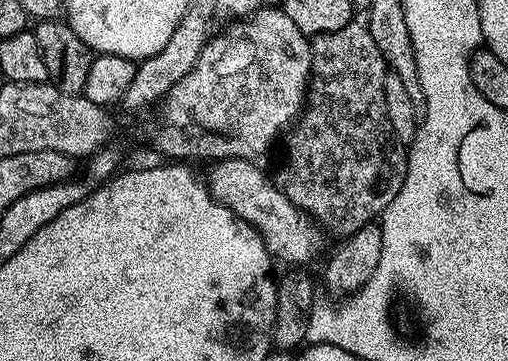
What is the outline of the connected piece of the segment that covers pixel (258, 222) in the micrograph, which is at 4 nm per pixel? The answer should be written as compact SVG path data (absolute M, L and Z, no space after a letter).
M226 157L222 161L213 162L209 169L210 194L220 203L224 203L224 207L231 209L240 219L244 219L244 223L248 223L259 233L264 239L264 247L275 262L283 261L283 266L286 267L306 267L309 266L309 261L314 261L321 255L322 248L325 247L326 241L328 242L327 234L322 226L313 217L307 215L303 209L296 207L296 203L292 203L292 199L288 199L288 195L280 192L268 176L267 170L265 173L258 166L258 163L245 157Z

